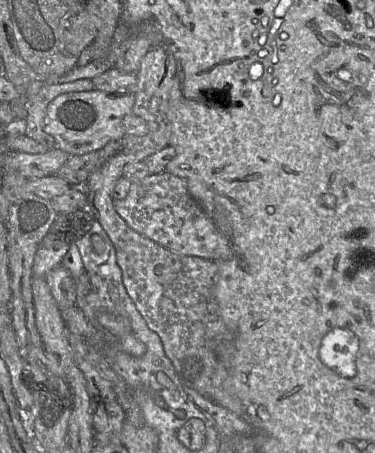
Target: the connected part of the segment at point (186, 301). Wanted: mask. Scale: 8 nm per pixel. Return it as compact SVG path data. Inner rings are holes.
M164 44L153 47L143 58L136 72L137 87L132 111L146 121L148 132L141 136L124 134L121 139L103 147L103 162L86 182L87 208L110 238L127 293L149 329L160 337L179 380L184 386L208 397L218 363L218 349L235 346L233 334L225 325L215 298L218 265L213 260L174 253L142 236L116 212L112 197L126 164L143 161L169 145L171 127L167 110L175 73L175 58Z

